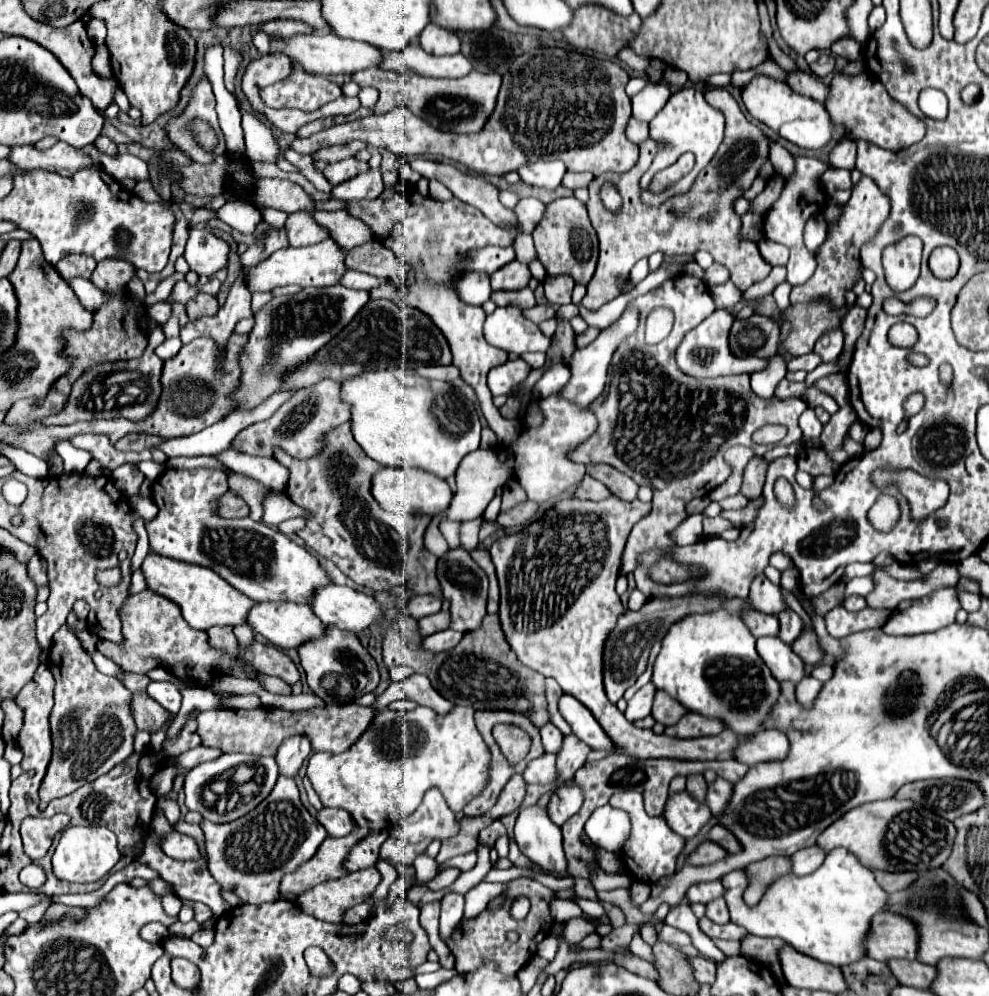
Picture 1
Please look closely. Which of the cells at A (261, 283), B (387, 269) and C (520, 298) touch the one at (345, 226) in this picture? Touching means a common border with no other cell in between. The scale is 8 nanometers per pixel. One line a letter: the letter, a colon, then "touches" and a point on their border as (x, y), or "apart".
A: touches (338, 244)
B: touches (360, 244)
C: apart

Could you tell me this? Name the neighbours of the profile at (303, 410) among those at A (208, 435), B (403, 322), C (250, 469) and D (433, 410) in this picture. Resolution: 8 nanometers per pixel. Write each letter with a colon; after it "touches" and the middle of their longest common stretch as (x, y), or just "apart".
A: touches (263, 419)
B: touches (319, 381)
C: touches (251, 453)
D: touches (345, 401)

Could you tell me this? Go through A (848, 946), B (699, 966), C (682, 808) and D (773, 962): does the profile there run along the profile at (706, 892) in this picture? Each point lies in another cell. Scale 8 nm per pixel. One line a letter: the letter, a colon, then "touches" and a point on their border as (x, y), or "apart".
A: touches (723, 886)
B: apart
C: apart
D: apart

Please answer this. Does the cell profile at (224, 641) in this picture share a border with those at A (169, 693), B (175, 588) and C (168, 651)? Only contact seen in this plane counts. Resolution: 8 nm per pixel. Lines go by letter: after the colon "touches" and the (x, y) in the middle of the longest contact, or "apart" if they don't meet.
A: apart
B: touches (220, 626)
C: touches (216, 648)

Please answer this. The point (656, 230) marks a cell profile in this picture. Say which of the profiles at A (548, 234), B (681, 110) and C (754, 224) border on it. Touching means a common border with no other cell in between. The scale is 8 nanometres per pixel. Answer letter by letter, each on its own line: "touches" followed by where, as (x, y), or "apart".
A: touches (597, 240)
B: touches (698, 174)
C: touches (745, 237)

